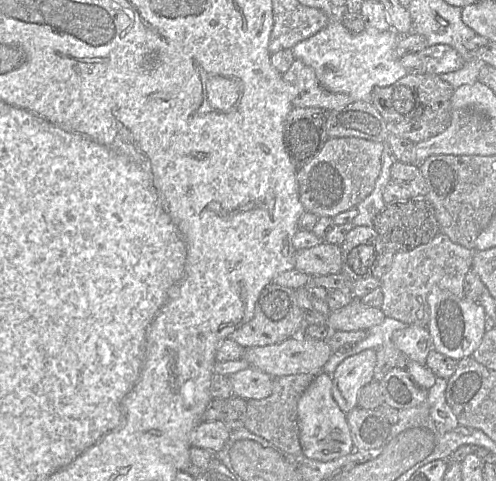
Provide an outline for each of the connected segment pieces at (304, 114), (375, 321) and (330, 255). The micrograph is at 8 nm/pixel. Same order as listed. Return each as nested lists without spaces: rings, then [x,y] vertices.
[[[293,107],[288,114],[284,143],[296,168],[312,160],[328,140],[328,112],[317,107]]]
[[[355,298],[346,306],[331,311],[326,326],[330,331],[368,330],[382,323],[385,317],[381,308],[364,305]]]
[[[321,242],[310,248],[296,250],[295,269],[310,277],[340,273],[342,270],[340,246]]]

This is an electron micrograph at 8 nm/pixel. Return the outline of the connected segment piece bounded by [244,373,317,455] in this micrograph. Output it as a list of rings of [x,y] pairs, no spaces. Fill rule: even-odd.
[[[302,373],[274,377],[272,392],[268,397],[247,401],[245,428],[263,437],[287,453],[302,455],[299,439],[297,405],[301,395],[316,375],[317,374]]]

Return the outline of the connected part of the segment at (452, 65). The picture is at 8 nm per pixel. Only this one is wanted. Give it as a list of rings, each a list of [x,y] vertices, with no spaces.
[[[436,44],[417,52],[423,61],[426,73],[440,75],[459,70],[464,60],[459,53],[449,45]]]

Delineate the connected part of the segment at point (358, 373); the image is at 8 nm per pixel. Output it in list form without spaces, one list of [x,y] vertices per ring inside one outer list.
[[[367,349],[343,360],[331,374],[333,398],[345,414],[357,407],[360,390],[374,380],[376,359],[376,350]]]

